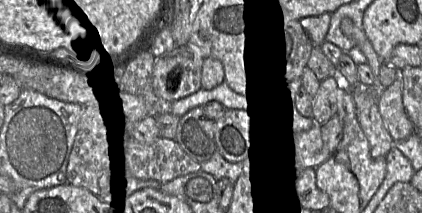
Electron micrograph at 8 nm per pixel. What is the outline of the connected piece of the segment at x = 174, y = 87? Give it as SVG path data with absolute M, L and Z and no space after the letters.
M176 47L172 52L155 58L152 87L165 103L188 97L201 89L203 58L190 48Z

